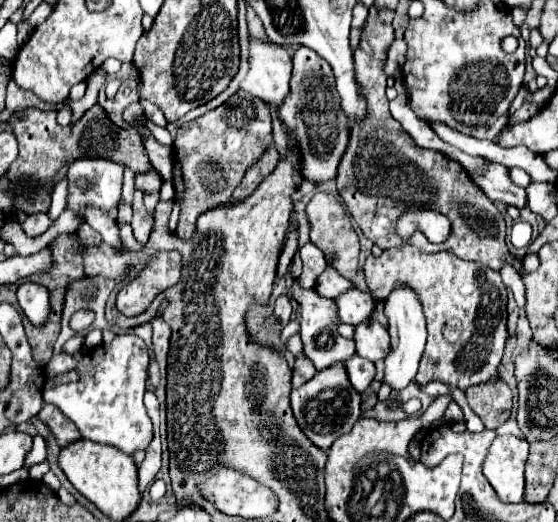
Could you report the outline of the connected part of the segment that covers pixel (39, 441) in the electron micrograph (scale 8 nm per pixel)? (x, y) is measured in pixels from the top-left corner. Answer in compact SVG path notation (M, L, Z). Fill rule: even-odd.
M35 436L33 448L31 448L31 452L27 454L27 460L25 460L25 468L29 468L31 464L39 464L45 458L47 458L47 440L43 436Z

